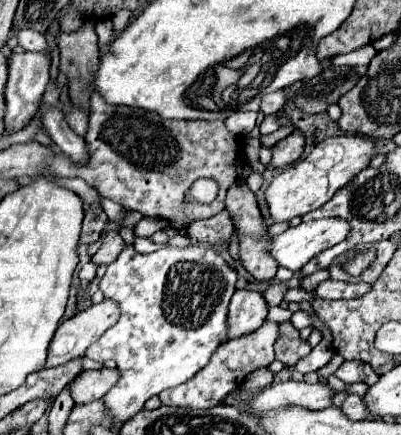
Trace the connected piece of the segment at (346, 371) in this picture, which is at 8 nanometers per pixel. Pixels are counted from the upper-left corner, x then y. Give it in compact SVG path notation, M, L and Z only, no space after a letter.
M345 360L337 368L335 376L343 382L365 382L367 386L371 386L379 380L379 376L373 372L373 368L365 362L359 362L359 360Z

